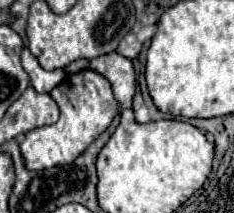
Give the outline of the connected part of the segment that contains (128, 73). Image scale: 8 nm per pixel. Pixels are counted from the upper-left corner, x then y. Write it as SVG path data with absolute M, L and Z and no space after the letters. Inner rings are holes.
M109 52L91 60L91 68L101 72L113 86L113 94L121 104L131 104L135 90L135 68L129 58L119 52Z

